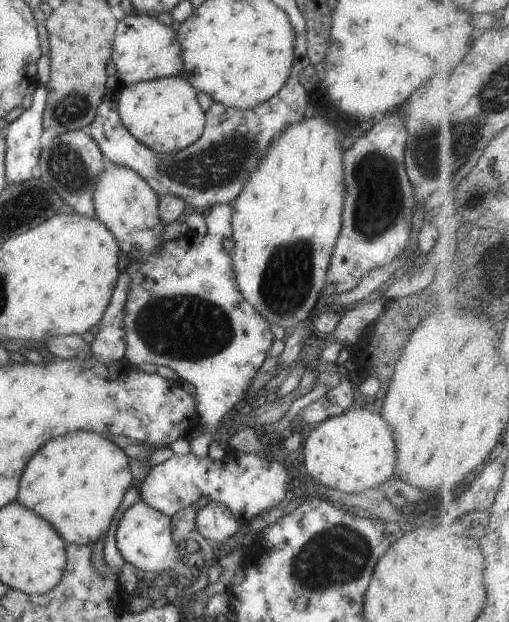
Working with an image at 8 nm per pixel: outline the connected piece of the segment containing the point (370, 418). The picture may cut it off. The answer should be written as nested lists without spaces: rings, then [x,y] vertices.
[[[363,403],[312,425],[301,449],[308,477],[323,491],[359,494],[375,491],[392,476],[395,445],[392,431],[379,413],[363,409]]]

